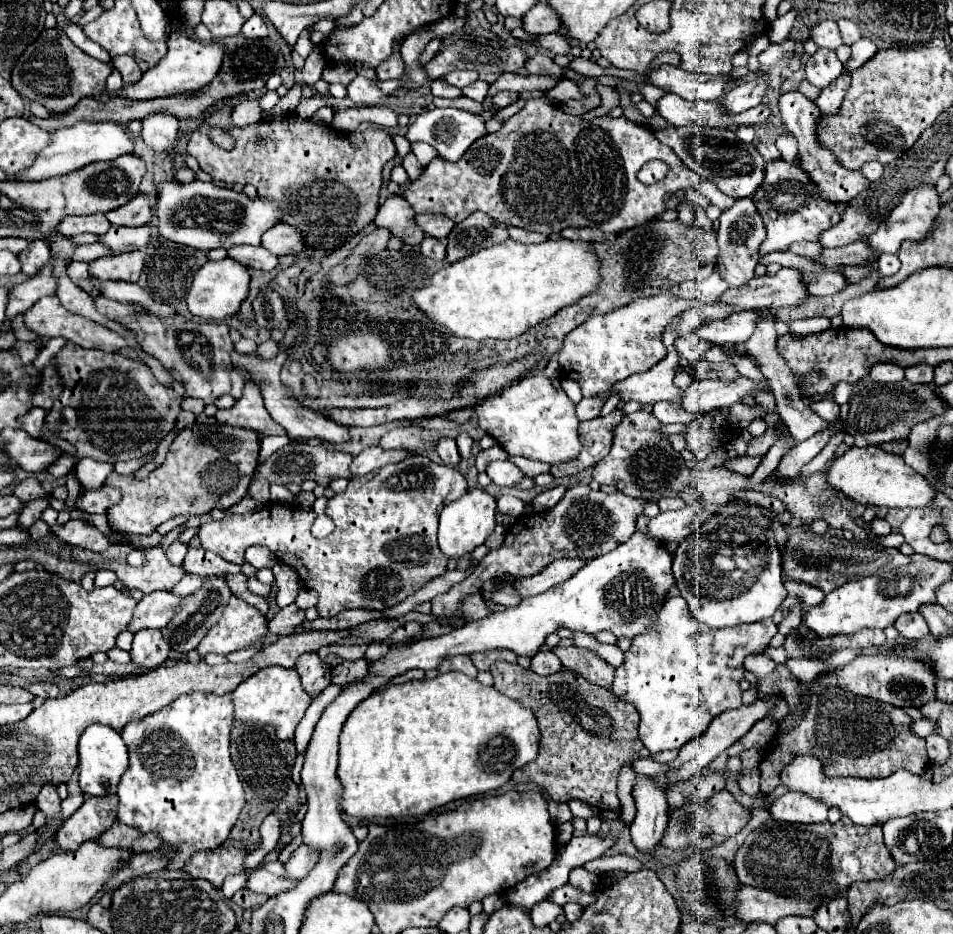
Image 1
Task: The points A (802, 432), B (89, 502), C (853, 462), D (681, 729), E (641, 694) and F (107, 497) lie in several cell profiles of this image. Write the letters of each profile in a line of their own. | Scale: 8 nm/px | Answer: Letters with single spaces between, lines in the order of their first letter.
A
B F
C
D E

